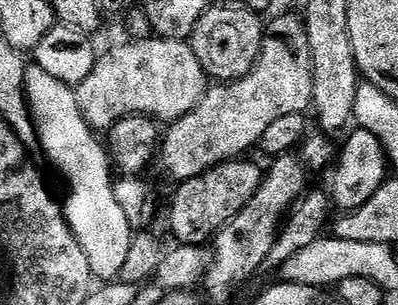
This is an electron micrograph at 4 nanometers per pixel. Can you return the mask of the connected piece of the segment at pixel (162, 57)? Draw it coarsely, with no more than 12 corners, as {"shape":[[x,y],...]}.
{"shape":[[188,41],[116,45],[78,85],[93,128],[171,123],[210,88]]}

